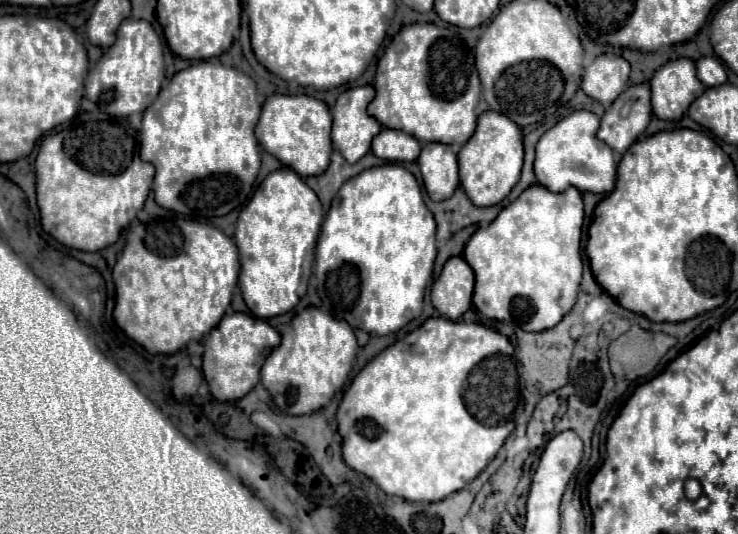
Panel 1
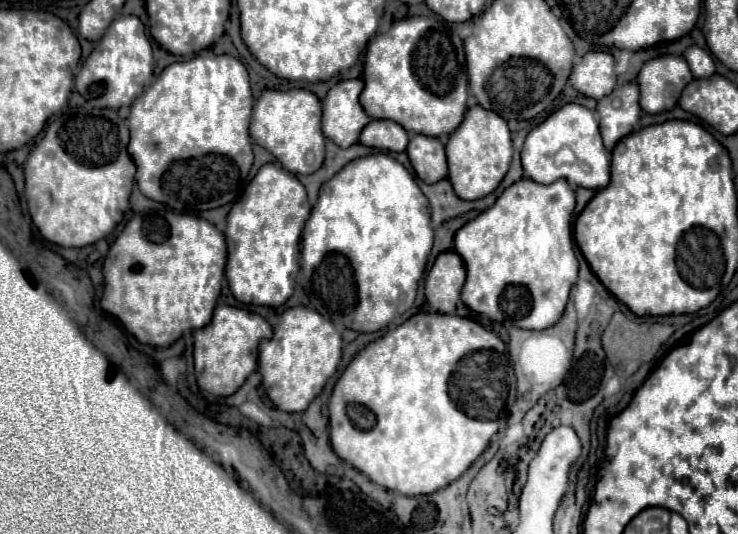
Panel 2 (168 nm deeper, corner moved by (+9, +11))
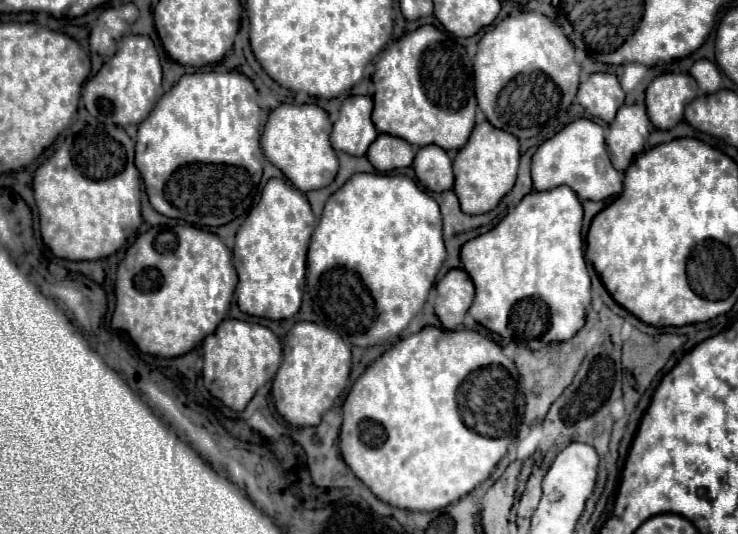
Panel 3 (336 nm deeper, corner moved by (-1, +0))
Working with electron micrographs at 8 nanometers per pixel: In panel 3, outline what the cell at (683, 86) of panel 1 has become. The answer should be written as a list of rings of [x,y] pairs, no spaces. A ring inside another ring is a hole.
[[[688,73],[658,75],[646,89],[646,109],[656,129],[672,129],[684,117],[684,107],[696,97],[696,81]]]

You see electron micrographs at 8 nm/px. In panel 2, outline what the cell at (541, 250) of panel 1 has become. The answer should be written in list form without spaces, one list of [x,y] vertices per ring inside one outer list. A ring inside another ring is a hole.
[[[522,178],[506,188],[494,206],[464,224],[454,236],[454,250],[462,256],[468,272],[462,288],[462,302],[470,310],[484,314],[494,322],[510,320],[518,328],[530,330],[554,326],[562,318],[570,288],[578,278],[578,260],[574,254],[570,226],[574,204],[574,190],[566,180],[534,184],[534,180]]]

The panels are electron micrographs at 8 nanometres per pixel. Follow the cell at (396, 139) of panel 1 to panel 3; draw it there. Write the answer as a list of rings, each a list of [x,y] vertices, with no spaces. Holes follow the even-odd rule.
[[[378,135],[372,147],[368,147],[366,157],[378,171],[392,171],[412,165],[414,147],[404,139],[396,139],[394,135]]]

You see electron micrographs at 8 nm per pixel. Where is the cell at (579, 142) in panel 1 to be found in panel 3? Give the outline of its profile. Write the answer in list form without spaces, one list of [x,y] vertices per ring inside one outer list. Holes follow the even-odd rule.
[[[590,119],[572,121],[536,149],[532,157],[532,181],[536,191],[568,185],[582,201],[608,201],[622,191],[622,175],[612,167],[608,159],[604,129]]]

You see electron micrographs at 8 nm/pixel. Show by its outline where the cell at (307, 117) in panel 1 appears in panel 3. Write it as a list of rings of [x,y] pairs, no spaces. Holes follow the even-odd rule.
[[[280,105],[270,111],[262,133],[262,149],[266,159],[278,167],[296,189],[308,193],[326,187],[338,171],[336,151],[330,145],[332,123],[328,113],[318,105]]]

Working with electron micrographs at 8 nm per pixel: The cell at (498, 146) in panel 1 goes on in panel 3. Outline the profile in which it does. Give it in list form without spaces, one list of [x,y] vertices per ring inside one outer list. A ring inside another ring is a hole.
[[[488,121],[478,123],[468,139],[468,143],[458,151],[454,159],[454,193],[460,199],[460,207],[468,215],[480,215],[492,211],[500,199],[514,187],[516,171],[518,171],[518,139],[508,135],[508,131],[500,131],[492,127]]]

